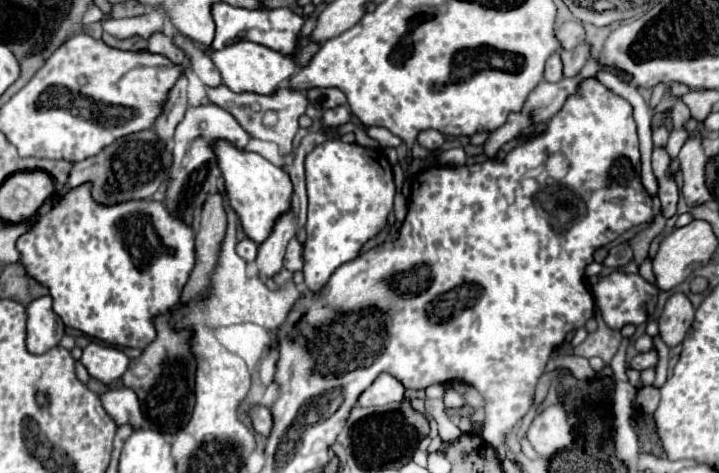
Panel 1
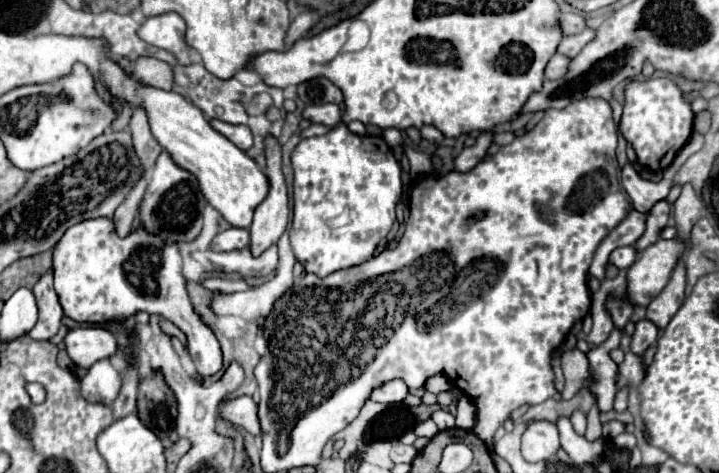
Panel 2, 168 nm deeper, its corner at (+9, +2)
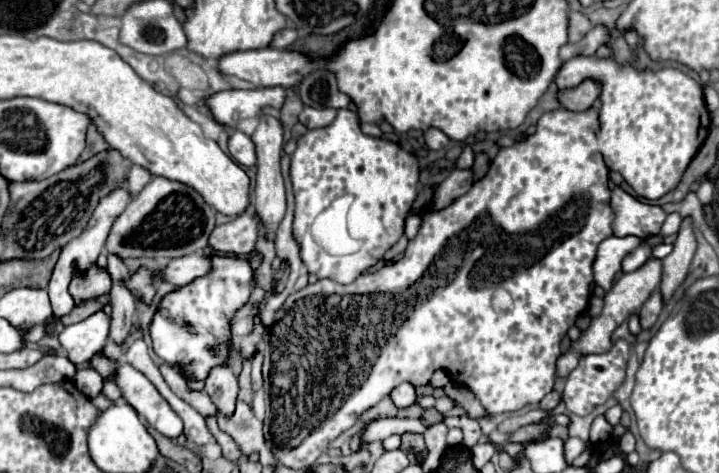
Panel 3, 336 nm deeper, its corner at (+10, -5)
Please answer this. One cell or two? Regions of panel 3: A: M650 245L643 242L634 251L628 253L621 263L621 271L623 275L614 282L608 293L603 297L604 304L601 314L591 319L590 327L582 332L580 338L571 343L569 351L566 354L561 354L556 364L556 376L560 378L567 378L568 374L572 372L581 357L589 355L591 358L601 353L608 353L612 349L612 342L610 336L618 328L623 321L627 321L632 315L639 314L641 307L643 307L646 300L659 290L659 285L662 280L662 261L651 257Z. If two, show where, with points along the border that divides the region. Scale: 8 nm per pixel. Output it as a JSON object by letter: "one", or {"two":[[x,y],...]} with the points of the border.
{"A":{"two":[[651,257],[634,270],[623,272]]}}

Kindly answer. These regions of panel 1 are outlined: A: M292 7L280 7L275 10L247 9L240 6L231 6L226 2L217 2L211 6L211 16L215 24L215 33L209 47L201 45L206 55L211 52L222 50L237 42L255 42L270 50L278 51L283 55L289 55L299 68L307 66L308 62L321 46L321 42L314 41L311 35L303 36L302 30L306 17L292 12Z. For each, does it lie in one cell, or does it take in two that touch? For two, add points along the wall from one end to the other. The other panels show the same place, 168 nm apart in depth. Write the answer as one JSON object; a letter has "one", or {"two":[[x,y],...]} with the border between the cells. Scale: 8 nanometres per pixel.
{"A":"one"}

